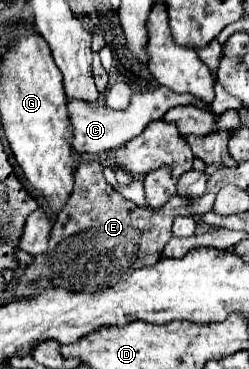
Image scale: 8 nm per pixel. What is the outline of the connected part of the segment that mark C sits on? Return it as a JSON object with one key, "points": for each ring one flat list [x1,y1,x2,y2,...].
{"points":[[154,88,154,90,146,90,146,92,136,92,132,94,130,106,128,110,120,112,120,110,112,110,104,104,100,104,98,108,92,108,86,102,68,102,68,114,70,114,70,124,72,124,72,148,78,154,96,154,96,152,106,152,106,150,114,150,122,144,126,144,130,138,136,138,138,134,142,134,142,130,146,130,146,126,150,122,162,120,164,114,168,110,172,110,174,106,186,106,192,104,194,98,190,94,174,94,170,90]]}

